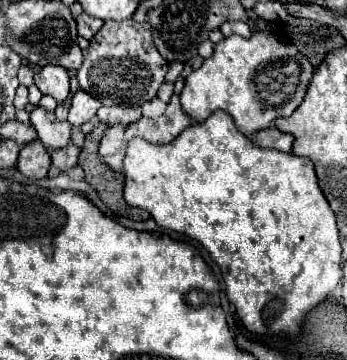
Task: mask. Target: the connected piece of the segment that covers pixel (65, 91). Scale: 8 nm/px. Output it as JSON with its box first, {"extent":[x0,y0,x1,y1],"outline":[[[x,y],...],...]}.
{"extent":[35,66,69,102],"outline":[[[45,66],[35,74],[35,84],[43,94],[53,96],[57,102],[69,98],[69,74],[63,66]]]}

